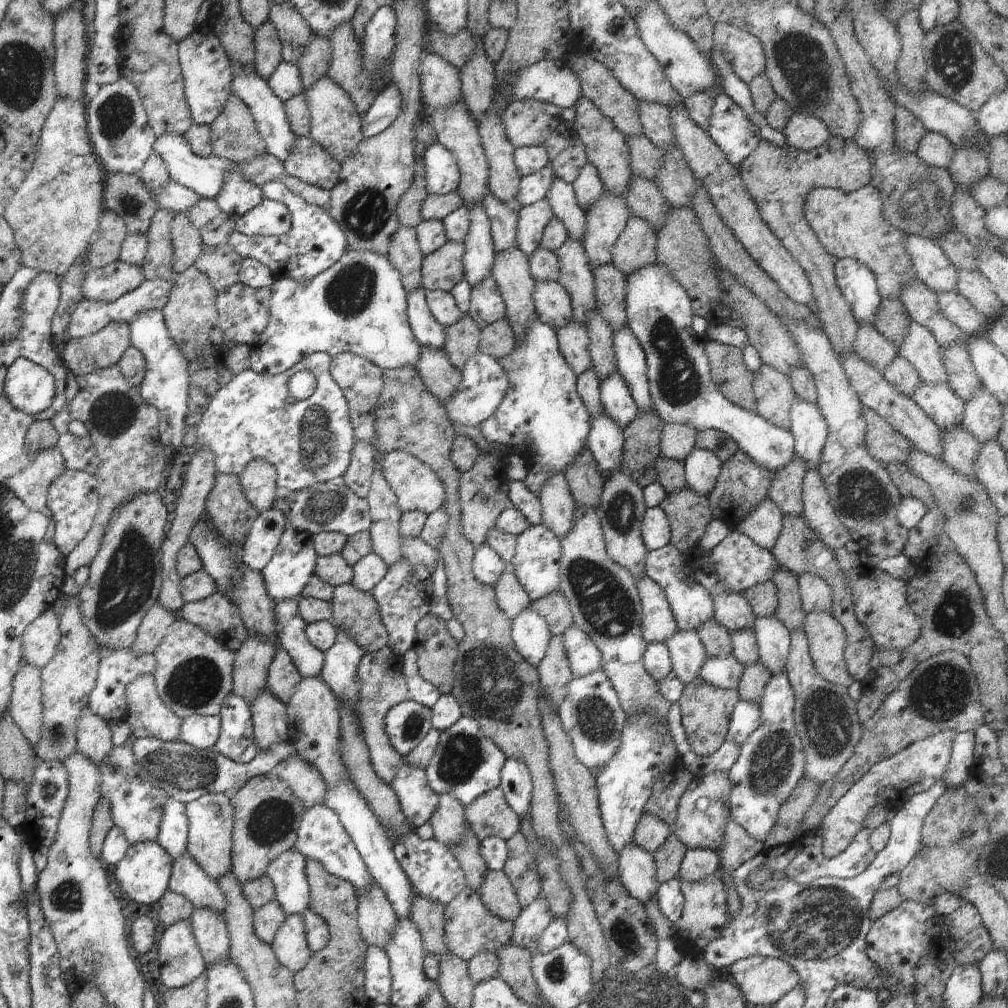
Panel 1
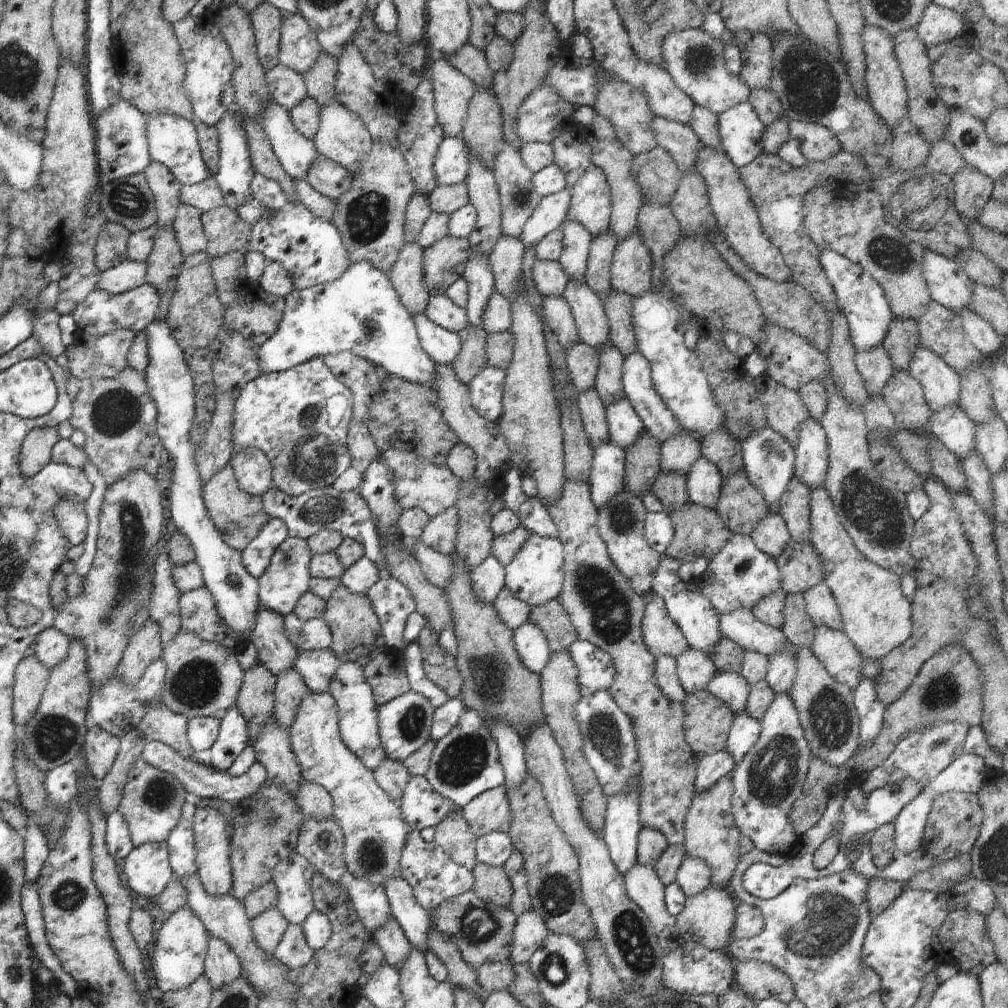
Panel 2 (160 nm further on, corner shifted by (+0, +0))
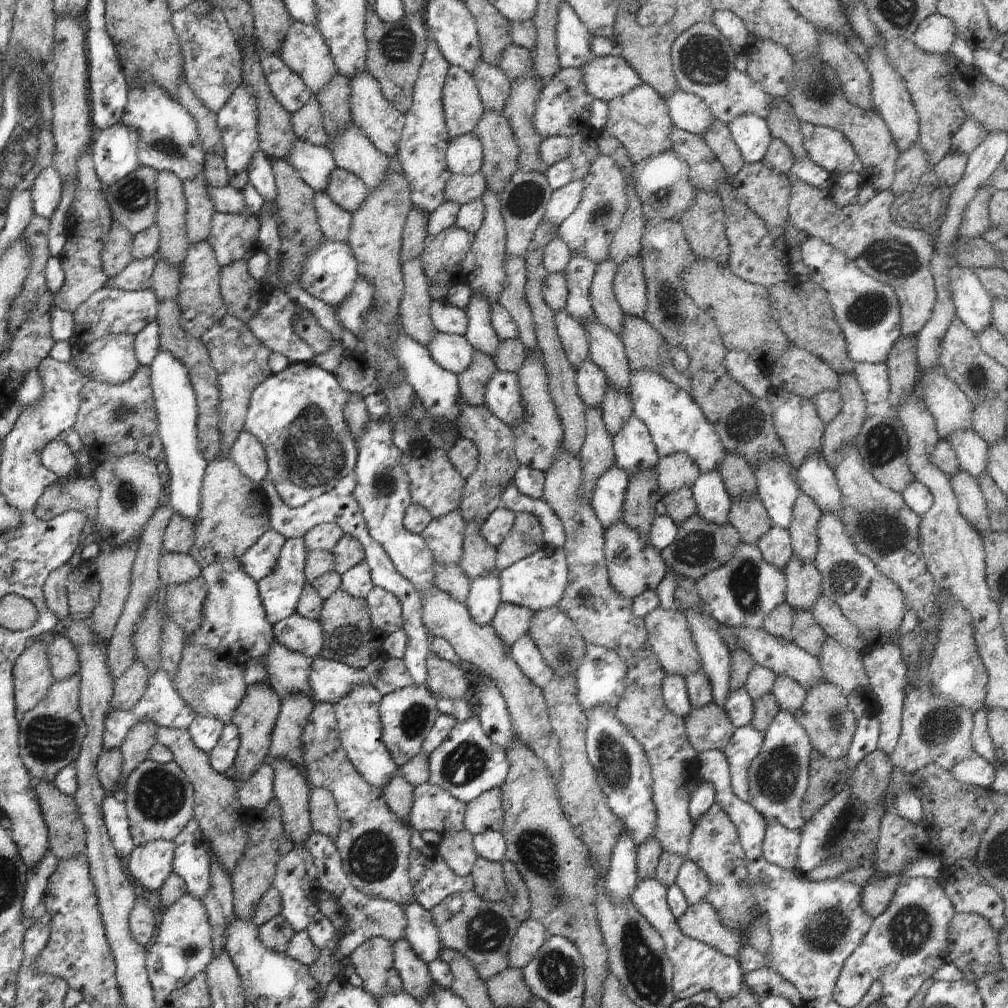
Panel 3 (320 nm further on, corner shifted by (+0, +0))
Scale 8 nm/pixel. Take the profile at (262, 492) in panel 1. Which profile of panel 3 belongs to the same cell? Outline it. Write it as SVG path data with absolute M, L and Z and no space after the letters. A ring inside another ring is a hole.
M242 430L238 438L231 446L228 456L236 463L236 466L242 471L244 476L250 477L255 483L260 483L267 478L269 466L262 443L247 430Z

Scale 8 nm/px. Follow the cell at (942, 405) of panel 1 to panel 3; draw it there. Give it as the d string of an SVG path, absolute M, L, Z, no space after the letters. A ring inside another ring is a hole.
M957 430L947 439L957 454L962 470L979 479L987 474L989 444L974 430Z

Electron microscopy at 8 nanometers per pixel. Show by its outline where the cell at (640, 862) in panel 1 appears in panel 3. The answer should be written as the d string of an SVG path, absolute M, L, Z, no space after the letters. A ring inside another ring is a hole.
M638 879L631 894L631 902L642 916L661 934L665 942L667 957L673 964L673 981L671 982L675 997L687 999L698 993L714 993L721 1002L730 1000L740 991L745 990L744 972L739 960L719 953L714 947L702 941L687 937L679 928L677 918L672 914L667 903L667 886L654 879Z

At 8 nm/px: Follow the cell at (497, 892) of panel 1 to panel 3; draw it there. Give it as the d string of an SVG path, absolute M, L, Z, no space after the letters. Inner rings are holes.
M478 857L471 870L473 891L484 900L502 901L506 892L503 863Z

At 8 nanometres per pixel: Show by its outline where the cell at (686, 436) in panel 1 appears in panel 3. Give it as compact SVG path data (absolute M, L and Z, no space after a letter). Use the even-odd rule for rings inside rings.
M686 453L659 457L655 466L660 492L663 495L690 487L701 474L697 464Z

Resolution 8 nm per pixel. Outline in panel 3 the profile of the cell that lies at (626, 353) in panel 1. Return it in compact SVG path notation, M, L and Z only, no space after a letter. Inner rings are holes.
M644 369L631 372L628 394L633 404L633 414L647 426L660 457L686 453L697 464L701 474L717 470L726 450L714 426L686 391L679 389L679 386L666 380L660 373Z

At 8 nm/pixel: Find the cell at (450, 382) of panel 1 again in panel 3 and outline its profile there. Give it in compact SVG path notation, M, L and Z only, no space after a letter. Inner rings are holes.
M461 398L458 402L461 410L456 422L458 436L470 439L479 450L477 467L465 479L459 509L465 524L472 521L482 522L491 512L502 506L502 499L496 500L502 496L502 492L498 488L506 488L509 484L499 484L498 482L508 482L520 465L515 457L515 434L511 426L494 416L488 408L470 406L464 403Z

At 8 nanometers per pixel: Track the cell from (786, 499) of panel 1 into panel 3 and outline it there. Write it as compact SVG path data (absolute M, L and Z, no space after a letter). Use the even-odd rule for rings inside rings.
M800 492L793 506L793 521L788 532L793 554L806 562L815 562L818 550L817 530L822 511L806 493Z

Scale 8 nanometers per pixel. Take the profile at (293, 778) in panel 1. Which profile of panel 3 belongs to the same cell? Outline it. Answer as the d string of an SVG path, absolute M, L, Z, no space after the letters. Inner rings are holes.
M315 787L309 792L309 815L314 833L334 839L338 836L340 817L333 794L324 787Z

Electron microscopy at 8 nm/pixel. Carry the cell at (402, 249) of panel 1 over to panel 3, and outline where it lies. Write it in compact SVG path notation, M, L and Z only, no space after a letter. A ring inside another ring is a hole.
M420 257L402 264L401 271L404 290L398 312L403 331L427 347L437 330L429 315L429 306L433 299L429 293L429 282L424 274Z

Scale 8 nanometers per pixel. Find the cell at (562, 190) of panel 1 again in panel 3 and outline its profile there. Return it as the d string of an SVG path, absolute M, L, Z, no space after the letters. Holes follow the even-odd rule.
M572 253L572 258L563 274L567 280L567 313L578 322L584 323L595 314L591 305L590 287L595 273L595 264L580 253Z

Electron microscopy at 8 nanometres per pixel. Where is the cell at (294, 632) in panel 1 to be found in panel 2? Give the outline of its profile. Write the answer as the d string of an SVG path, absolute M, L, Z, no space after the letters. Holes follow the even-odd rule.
M296 650L294 669L300 674L305 686L317 694L329 693L330 678L340 664L340 660L329 650Z

